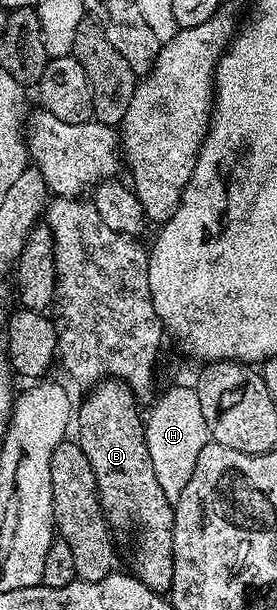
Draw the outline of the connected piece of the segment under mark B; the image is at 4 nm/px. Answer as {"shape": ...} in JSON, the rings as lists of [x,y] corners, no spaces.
{"shape":[[[99,380],[89,389],[90,392],[76,408],[76,439],[80,450],[88,458],[92,466],[92,474],[96,474],[98,501],[107,521],[115,529],[130,528],[134,524],[134,553],[130,556],[132,575],[153,592],[169,593],[172,586],[172,534],[174,533],[174,506],[164,496],[156,473],[152,470],[151,455],[145,441],[146,426],[143,413],[138,413],[139,399],[130,387],[122,380]]]}

